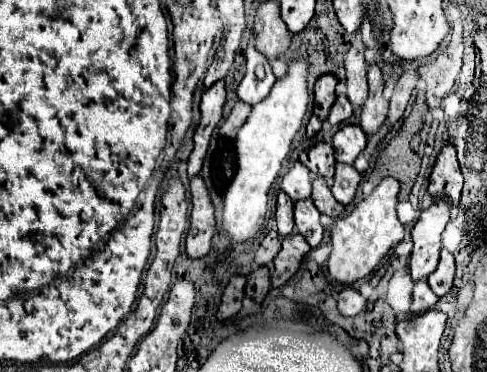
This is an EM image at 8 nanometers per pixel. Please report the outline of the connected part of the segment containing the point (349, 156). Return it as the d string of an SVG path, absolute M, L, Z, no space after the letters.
M345 125L333 135L335 159L341 163L353 163L357 155L367 147L367 135L359 125Z

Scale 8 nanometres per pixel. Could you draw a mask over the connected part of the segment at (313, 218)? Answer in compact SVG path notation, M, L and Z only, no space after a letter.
M301 199L295 203L295 227L311 247L317 247L323 239L323 227L319 223L319 209L313 205L313 199Z

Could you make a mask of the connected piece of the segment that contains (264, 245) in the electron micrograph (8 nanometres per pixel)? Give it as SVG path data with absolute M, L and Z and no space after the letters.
M271 229L255 253L255 263L271 267L271 261L277 257L279 249L281 249L281 235L277 233L277 229Z

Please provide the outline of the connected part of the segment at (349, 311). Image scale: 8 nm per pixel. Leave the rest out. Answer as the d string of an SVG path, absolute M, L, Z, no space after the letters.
M345 287L343 291L339 291L337 295L337 307L339 311L345 315L345 317L353 317L357 315L359 311L363 311L365 307L365 297L353 289L353 287Z

